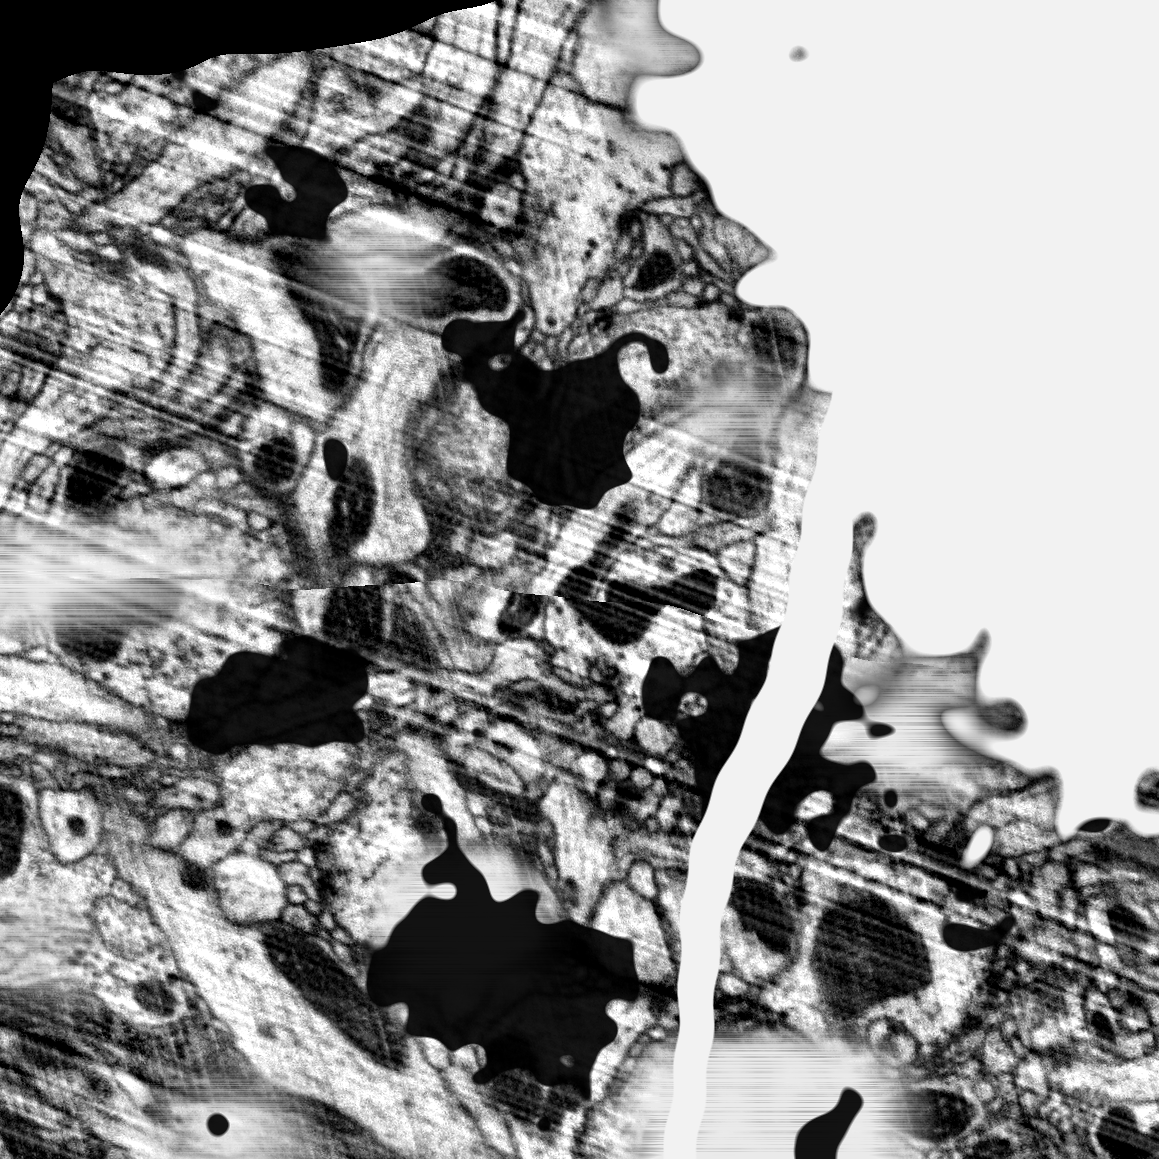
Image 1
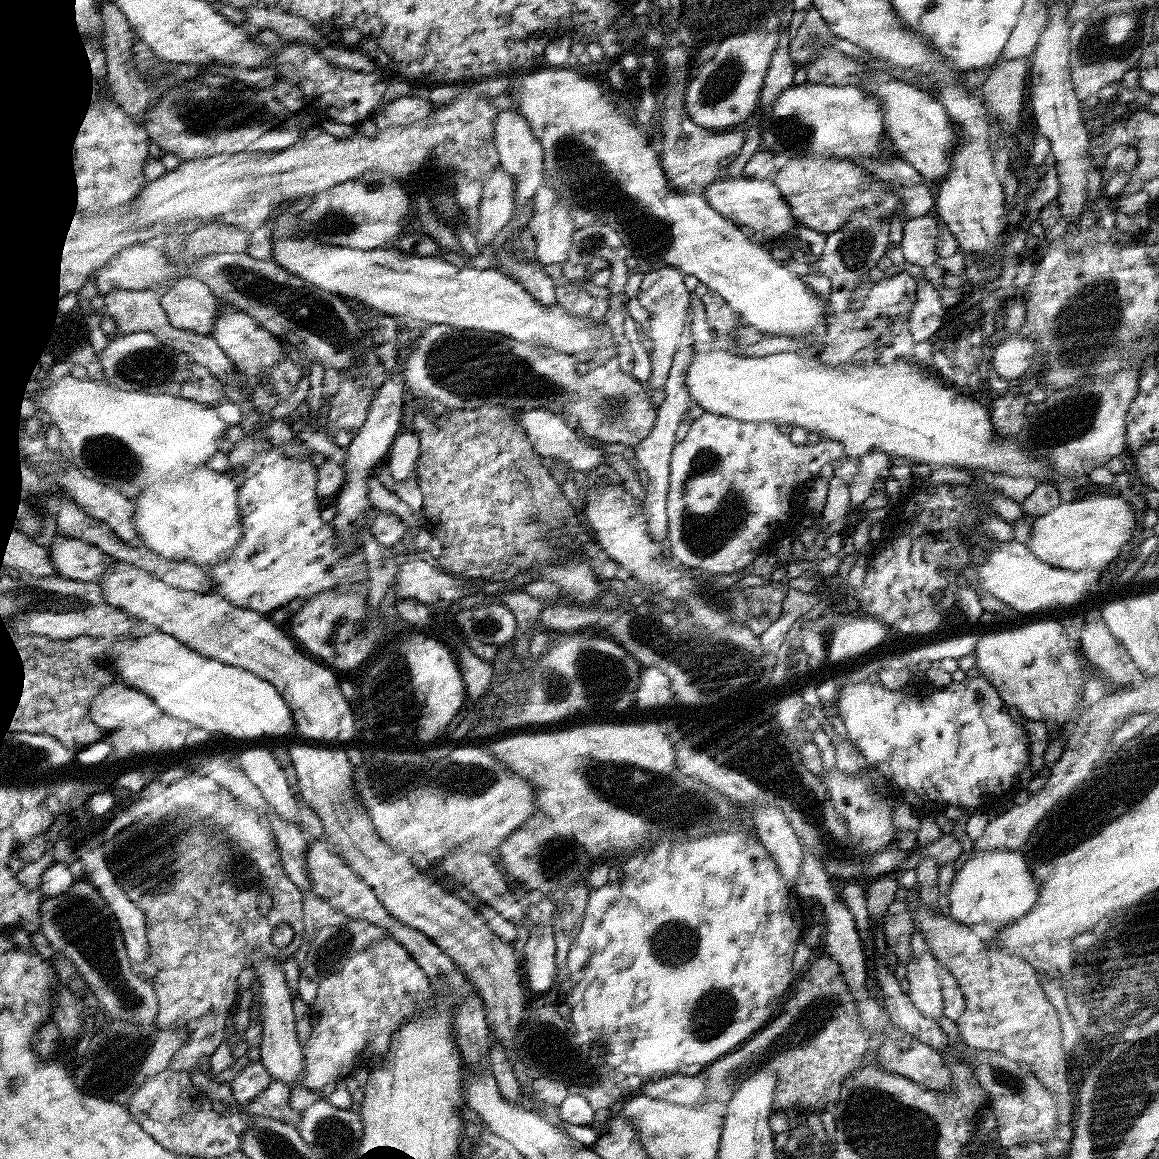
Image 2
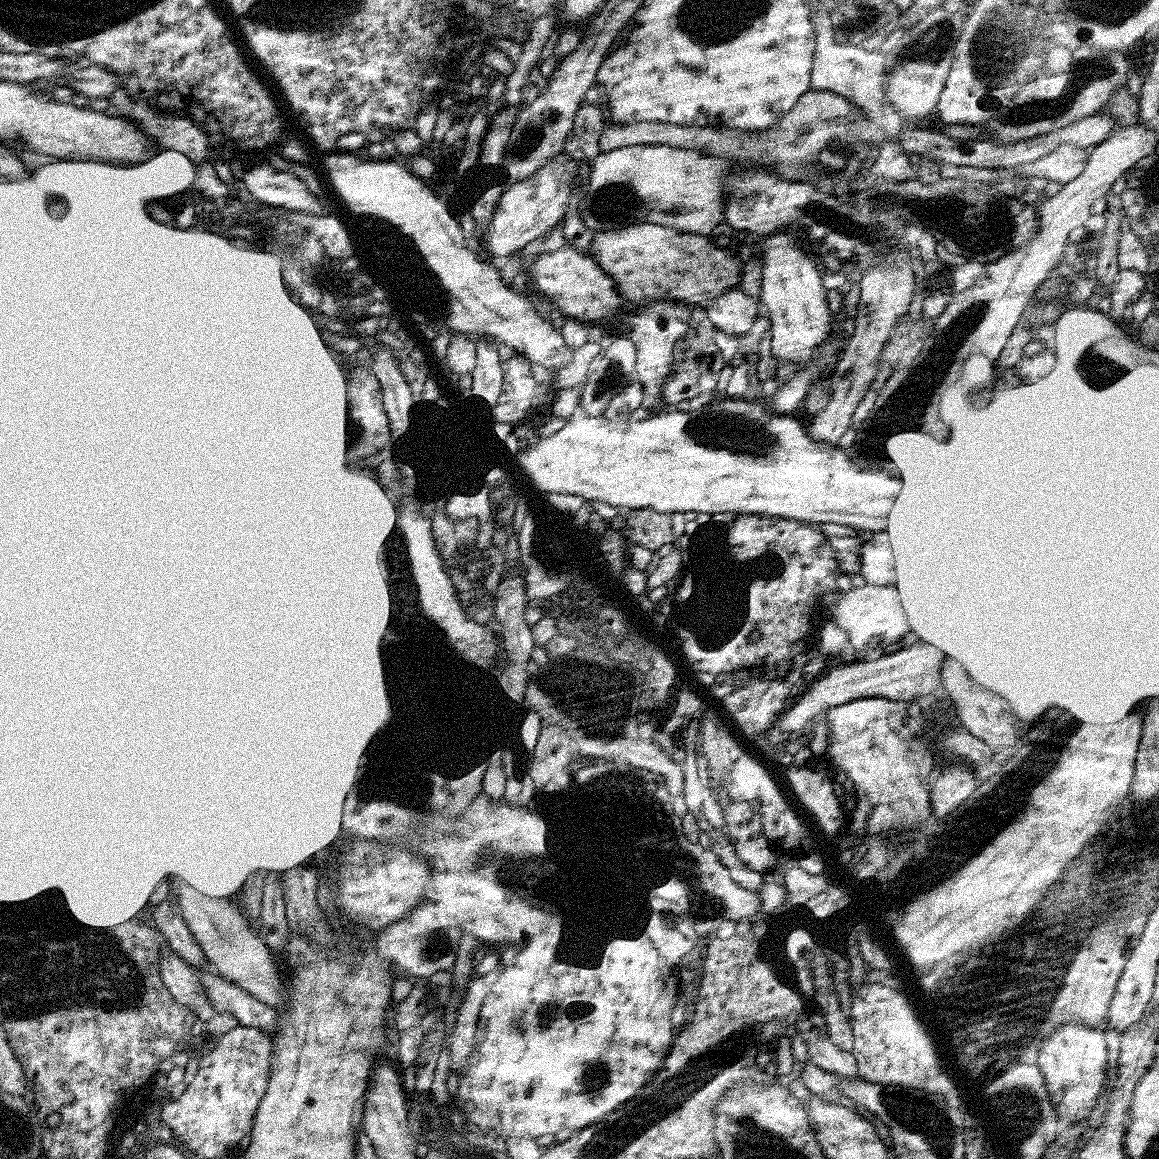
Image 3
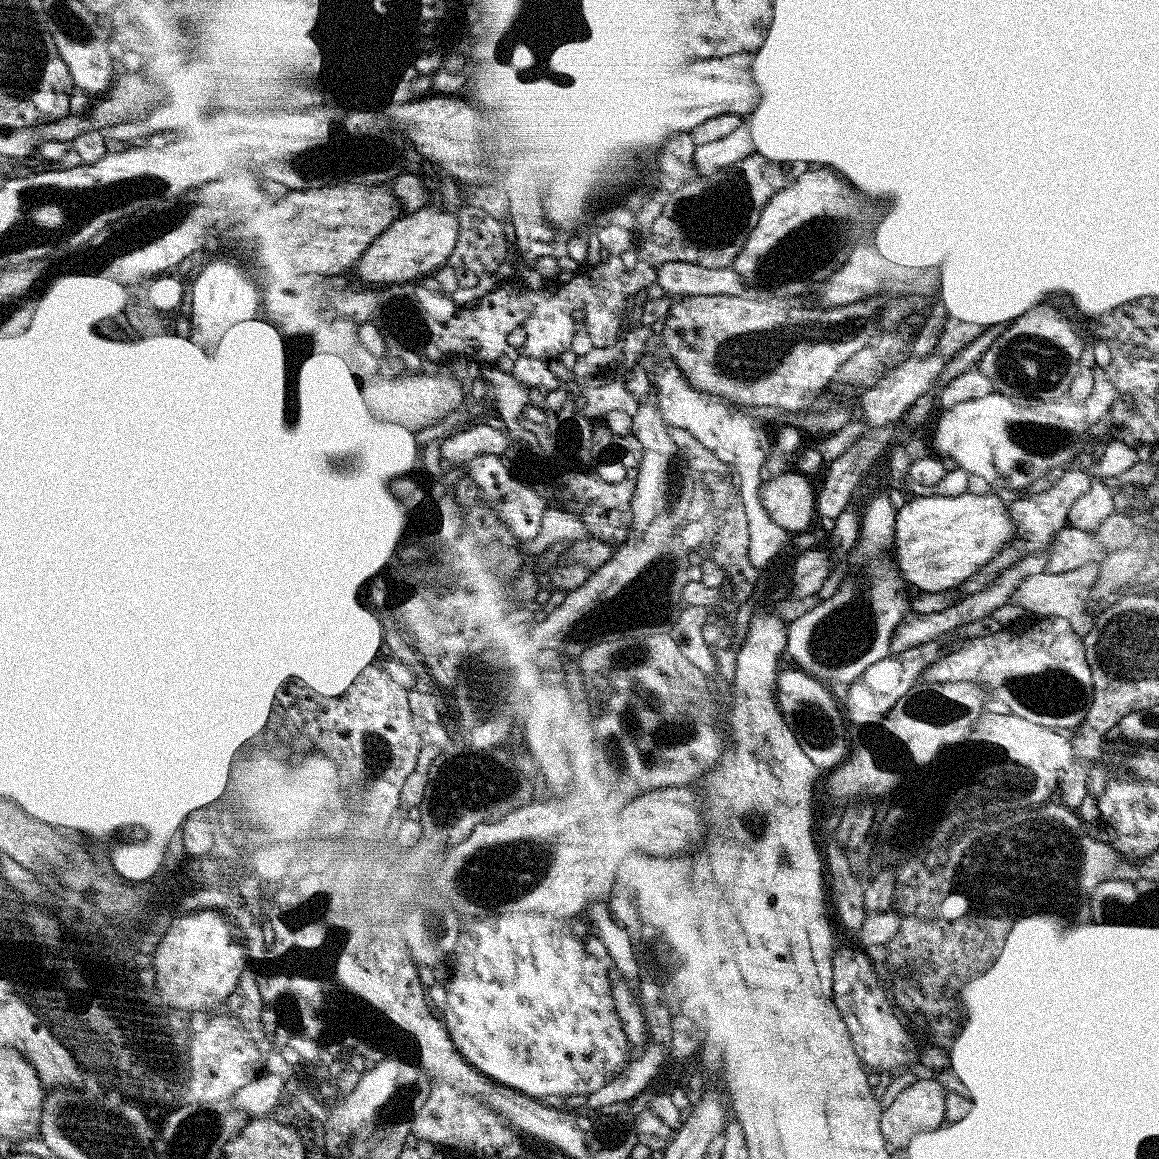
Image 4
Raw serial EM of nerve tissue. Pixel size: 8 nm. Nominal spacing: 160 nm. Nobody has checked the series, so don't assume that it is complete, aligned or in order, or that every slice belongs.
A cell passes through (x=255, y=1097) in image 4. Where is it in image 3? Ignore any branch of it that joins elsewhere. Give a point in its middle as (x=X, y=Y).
(x=822, y=1052)

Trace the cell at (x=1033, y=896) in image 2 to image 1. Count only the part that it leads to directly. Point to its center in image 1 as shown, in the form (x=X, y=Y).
(x=250, y=890)

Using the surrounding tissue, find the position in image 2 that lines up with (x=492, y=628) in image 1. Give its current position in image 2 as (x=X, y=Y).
(x=741, y=643)

